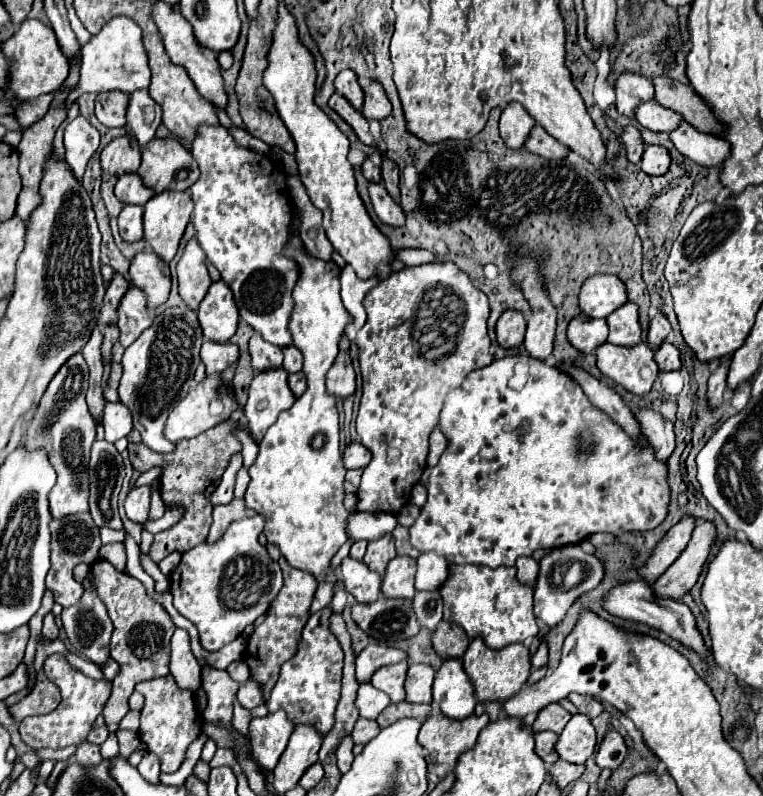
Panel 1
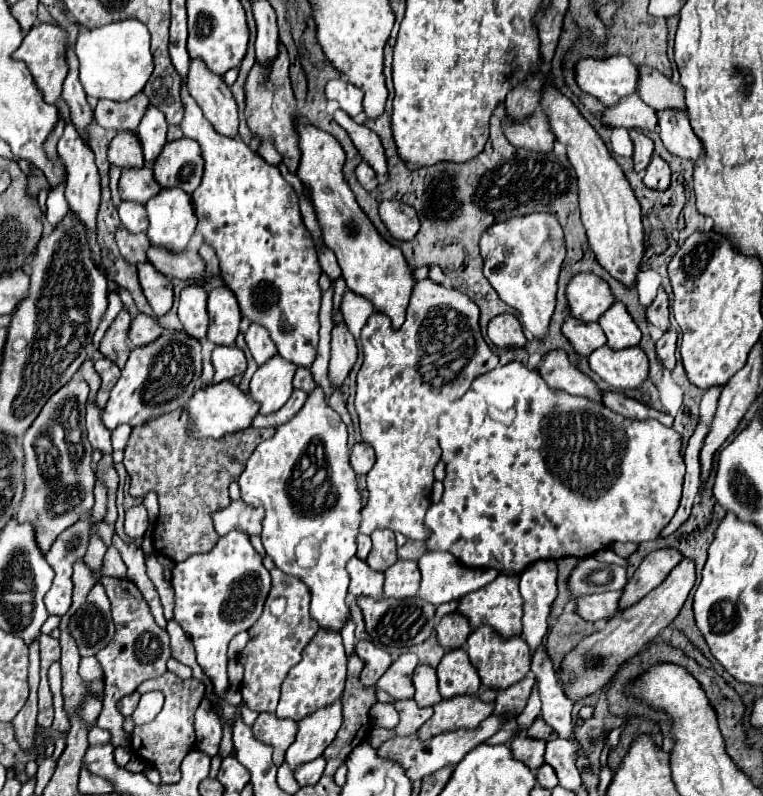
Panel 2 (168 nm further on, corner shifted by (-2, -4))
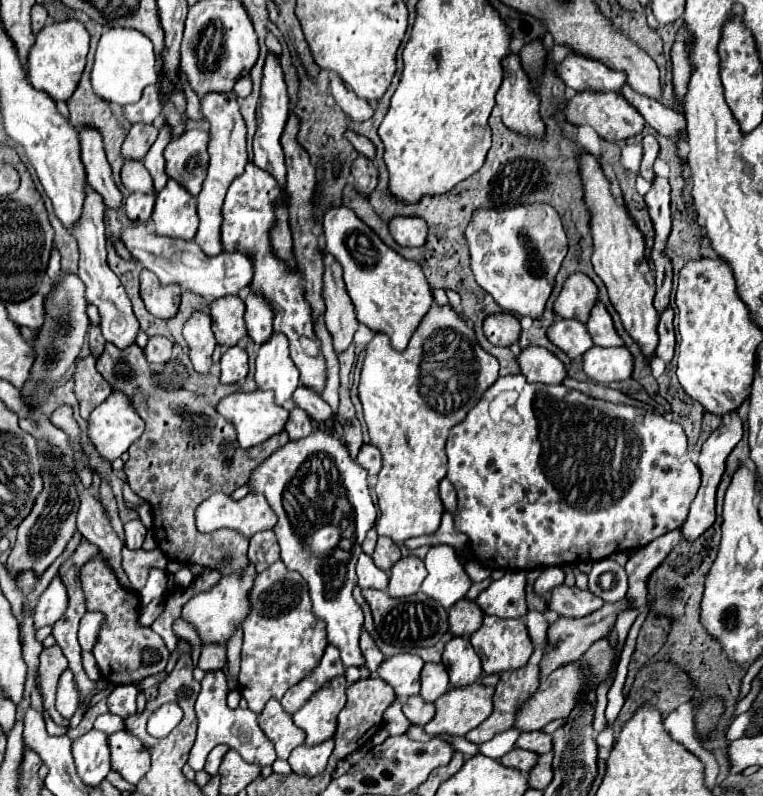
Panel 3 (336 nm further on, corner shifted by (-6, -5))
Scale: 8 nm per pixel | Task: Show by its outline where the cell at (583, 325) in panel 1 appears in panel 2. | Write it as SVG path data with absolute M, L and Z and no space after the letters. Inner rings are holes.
M569 316L563 322L561 332L571 342L571 346L575 348L575 352L581 354L581 356L589 356L595 348L599 348L599 346L605 344L603 330L597 326L597 322L585 324L585 322L579 322L577 318Z

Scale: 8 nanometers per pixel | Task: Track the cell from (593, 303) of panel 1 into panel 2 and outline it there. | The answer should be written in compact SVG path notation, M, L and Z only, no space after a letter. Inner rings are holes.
M577 274L567 284L567 304L577 320L597 322L613 302L607 282L595 274Z

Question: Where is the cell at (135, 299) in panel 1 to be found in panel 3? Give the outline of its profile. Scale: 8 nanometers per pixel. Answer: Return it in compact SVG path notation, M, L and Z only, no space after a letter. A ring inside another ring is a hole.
M149 337L145 347L145 357L153 365L163 365L173 357L171 349L173 349L173 343L167 337Z

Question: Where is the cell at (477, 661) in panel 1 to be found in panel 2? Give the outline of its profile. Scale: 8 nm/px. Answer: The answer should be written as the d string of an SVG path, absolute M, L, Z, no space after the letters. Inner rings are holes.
M483 624L479 628L475 628L471 634L469 634L469 640L467 640L467 652L469 652L469 658L471 658L471 664L477 668L479 672L479 678L481 678L481 684L487 686L487 688L493 688L493 690L503 690L503 688L509 688L511 684L523 680L523 674L527 674L529 666L531 666L531 650L527 646L527 642L523 640L523 636L509 636L509 638L503 638L501 634L497 634L491 626Z

